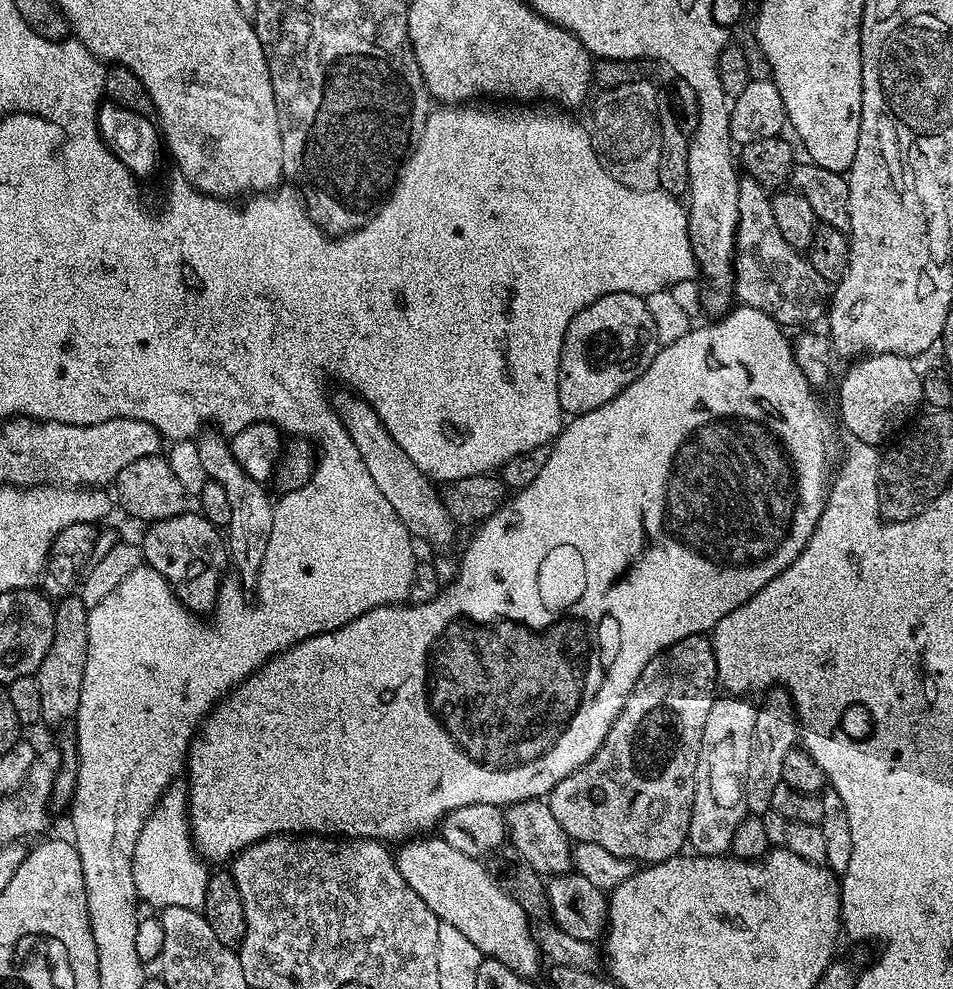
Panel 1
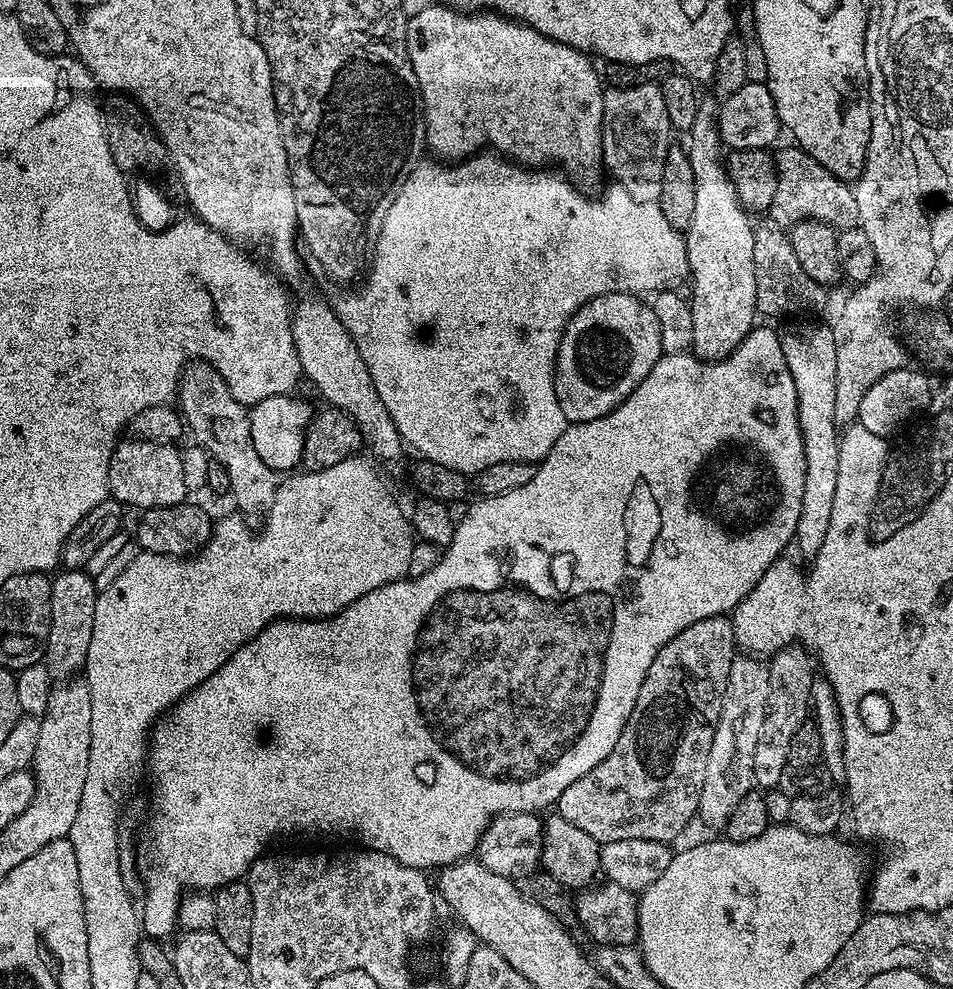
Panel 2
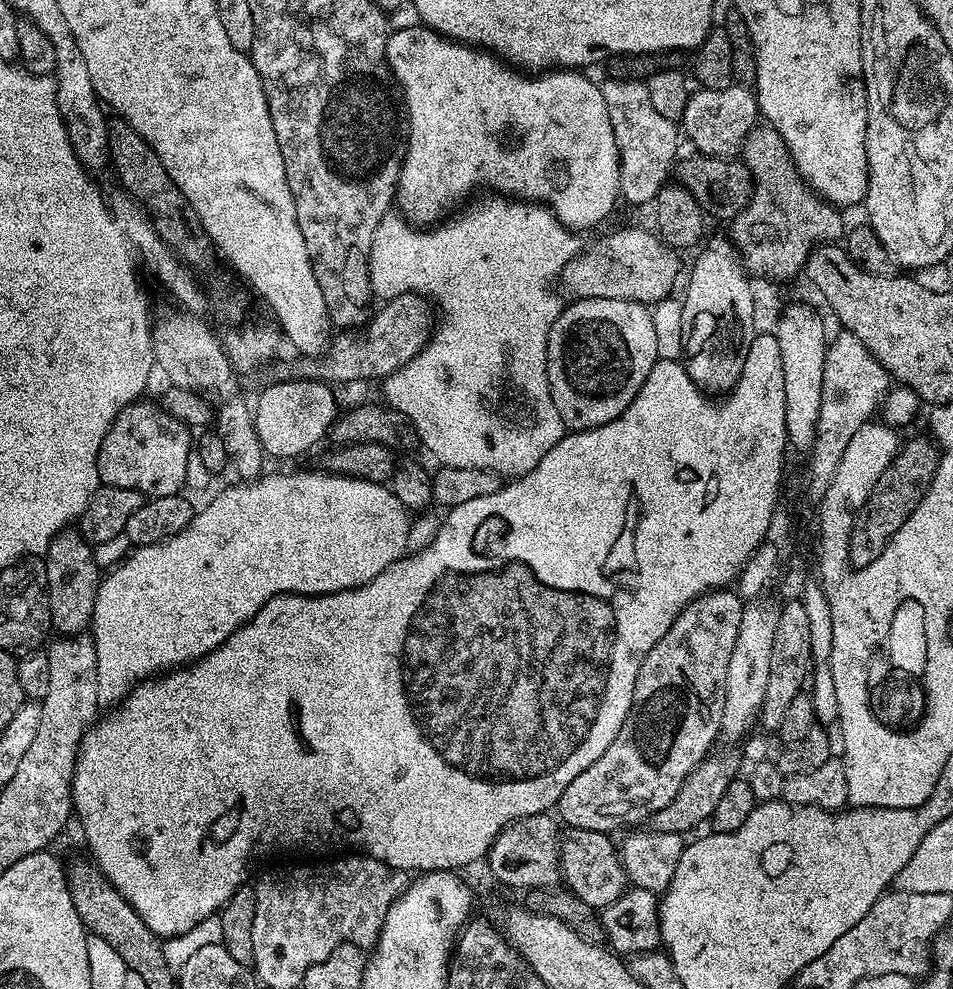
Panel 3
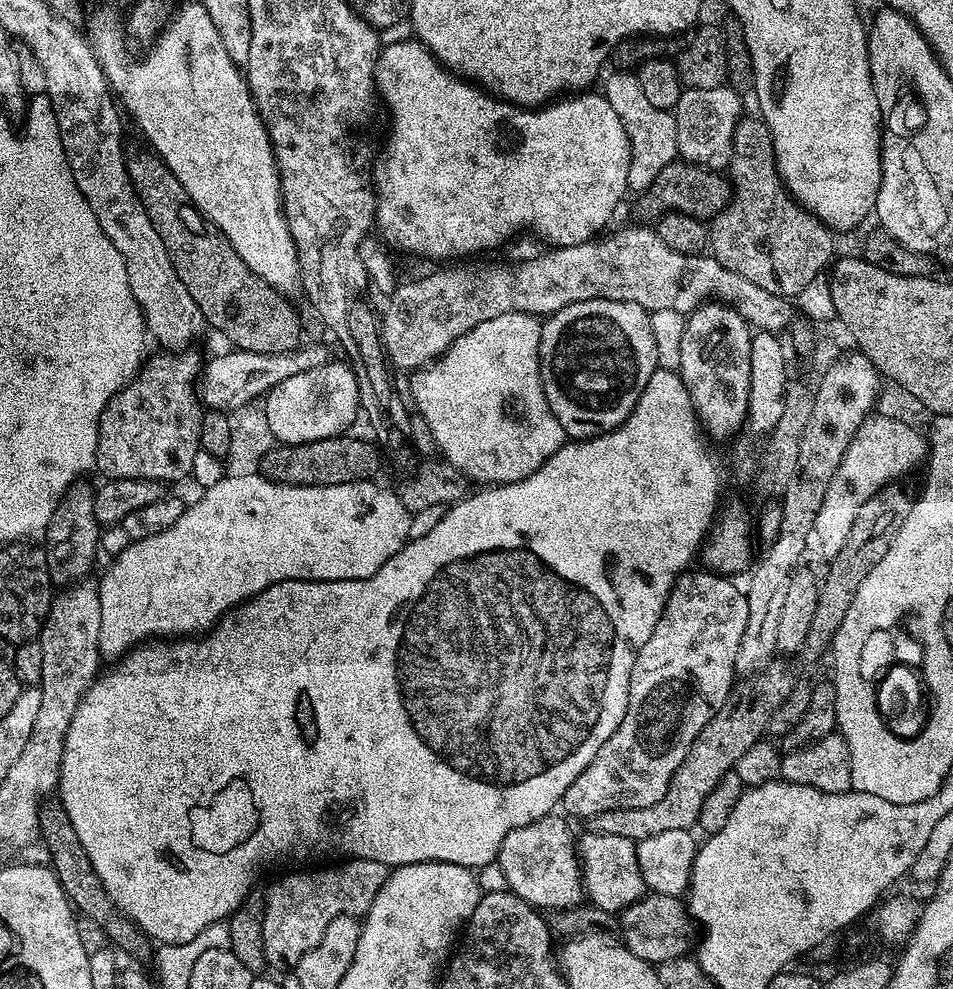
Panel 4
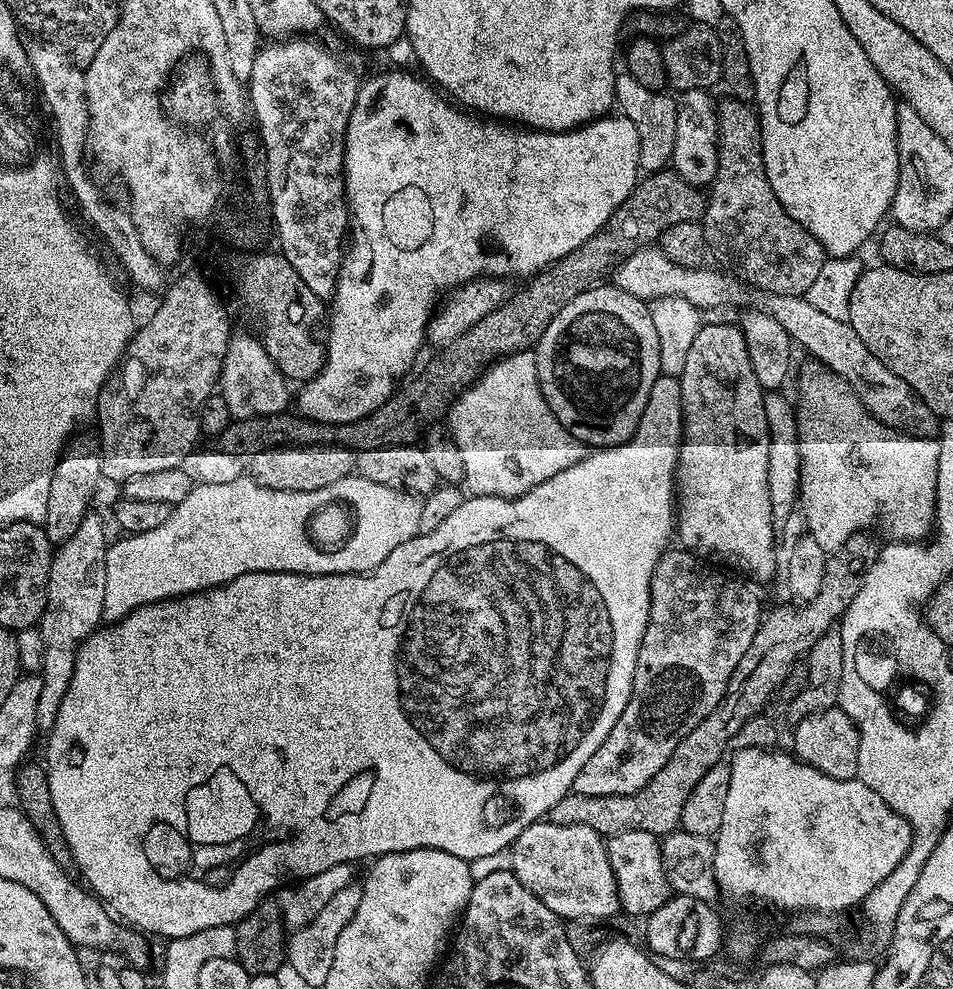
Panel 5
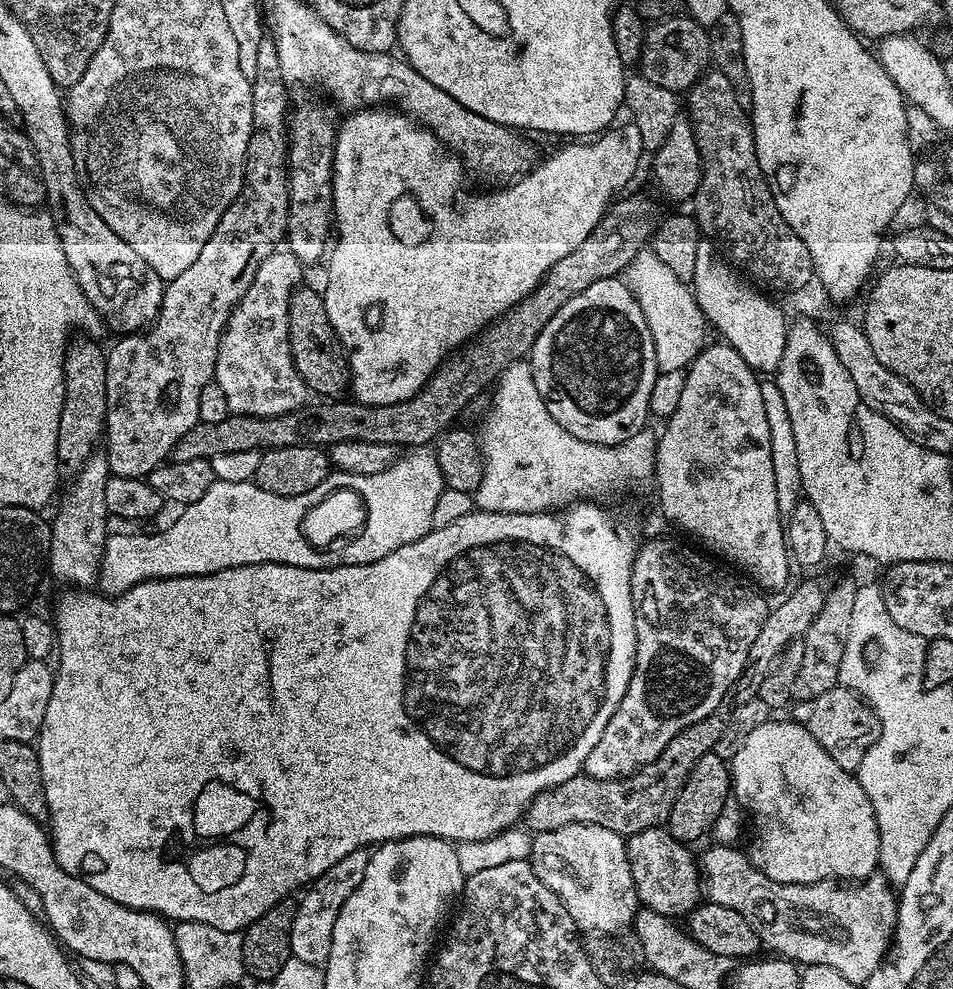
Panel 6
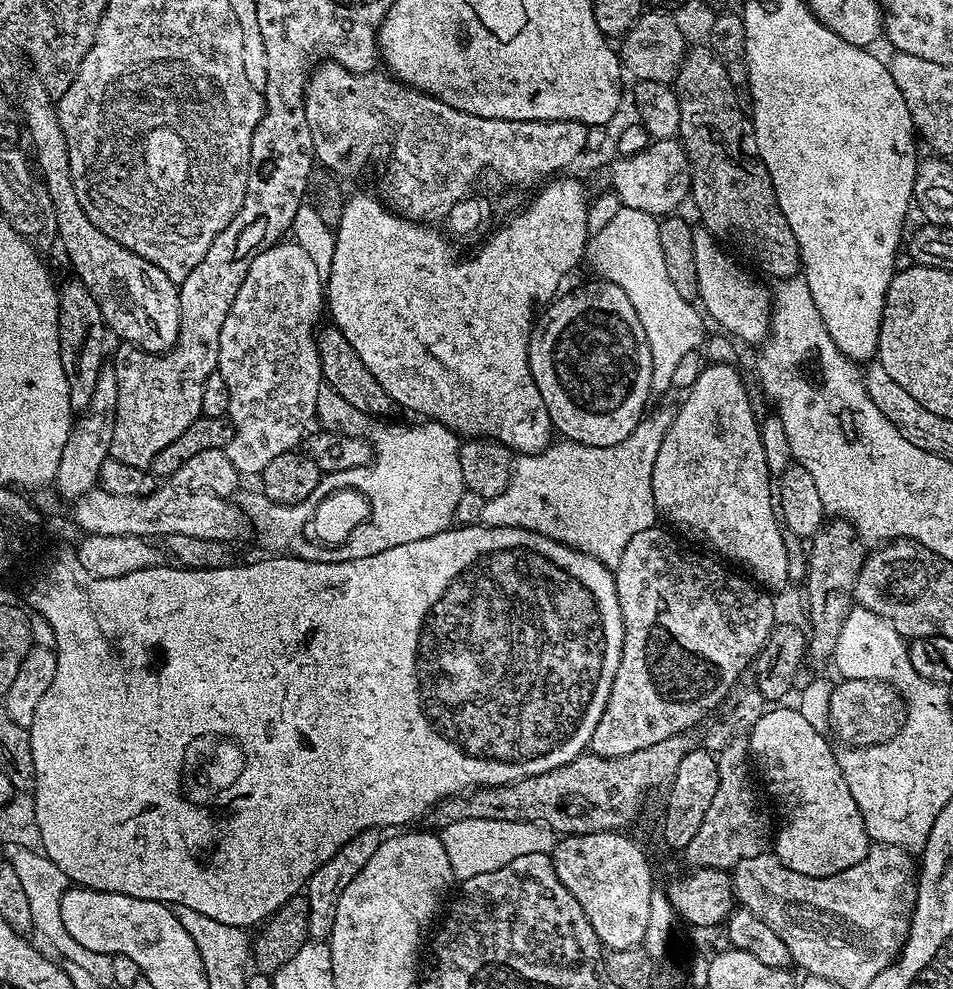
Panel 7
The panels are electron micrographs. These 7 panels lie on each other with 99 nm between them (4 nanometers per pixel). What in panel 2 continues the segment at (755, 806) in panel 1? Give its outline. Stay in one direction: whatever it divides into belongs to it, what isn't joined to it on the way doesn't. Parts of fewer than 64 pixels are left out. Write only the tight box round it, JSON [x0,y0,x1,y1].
[752,646,814,790]

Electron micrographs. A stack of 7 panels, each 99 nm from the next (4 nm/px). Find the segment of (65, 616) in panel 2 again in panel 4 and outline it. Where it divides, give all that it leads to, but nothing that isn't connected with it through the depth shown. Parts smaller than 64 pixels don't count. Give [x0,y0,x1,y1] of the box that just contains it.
[42,482,100,588]

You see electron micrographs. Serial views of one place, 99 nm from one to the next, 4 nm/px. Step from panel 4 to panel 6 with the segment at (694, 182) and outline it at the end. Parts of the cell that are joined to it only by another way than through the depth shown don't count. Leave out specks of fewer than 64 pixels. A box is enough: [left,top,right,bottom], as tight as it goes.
[171,196,658,462]

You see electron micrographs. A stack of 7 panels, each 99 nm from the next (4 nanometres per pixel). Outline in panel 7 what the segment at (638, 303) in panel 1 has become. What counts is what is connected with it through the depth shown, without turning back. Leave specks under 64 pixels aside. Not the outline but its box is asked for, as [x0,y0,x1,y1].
[528,278,652,448]

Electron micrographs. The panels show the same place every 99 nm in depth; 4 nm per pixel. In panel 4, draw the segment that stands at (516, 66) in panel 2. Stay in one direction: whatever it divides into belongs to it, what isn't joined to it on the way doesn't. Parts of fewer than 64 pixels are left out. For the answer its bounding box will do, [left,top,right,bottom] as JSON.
[374,38,632,260]

